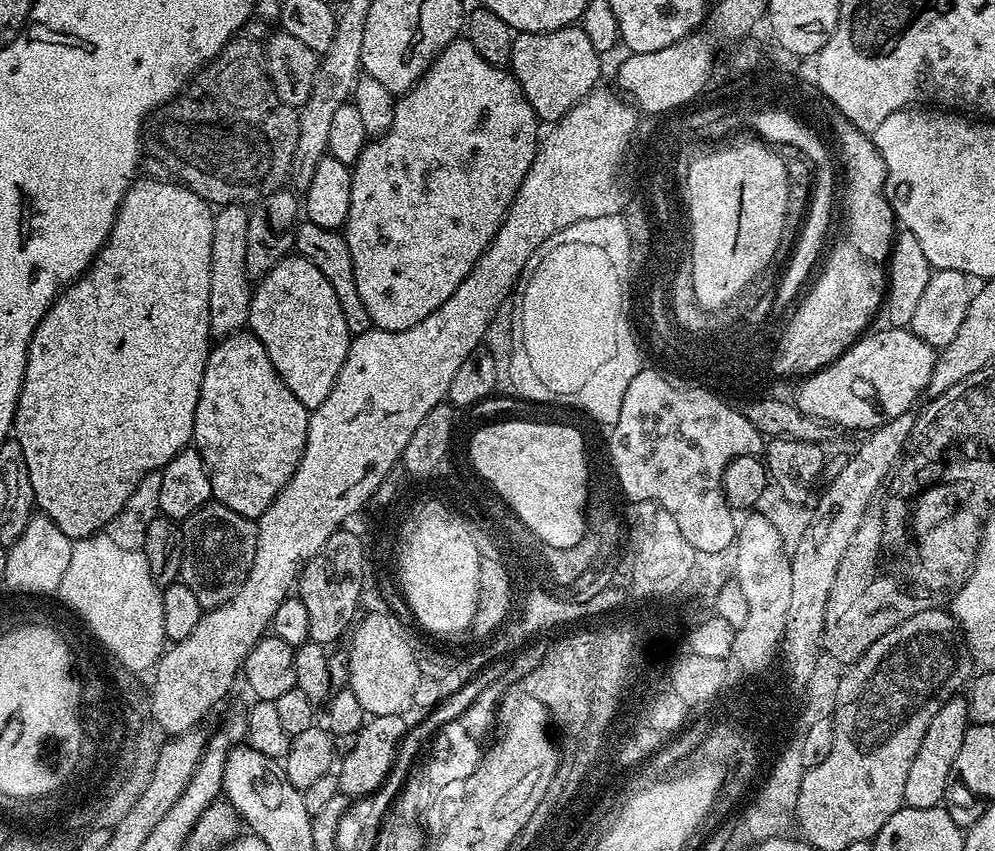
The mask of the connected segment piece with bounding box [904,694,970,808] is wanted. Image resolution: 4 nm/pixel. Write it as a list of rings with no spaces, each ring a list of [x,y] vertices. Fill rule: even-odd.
[[[963,695],[951,696],[942,710],[934,714],[934,722],[930,722],[930,730],[926,730],[926,738],[922,738],[922,746],[918,746],[914,762],[910,762],[910,774],[906,774],[904,802],[907,807],[934,808],[945,799],[950,770],[954,766],[954,758],[958,758],[958,749],[969,726],[968,702]]]

